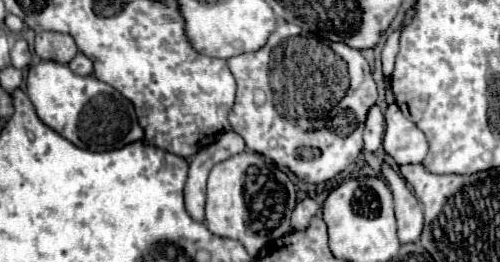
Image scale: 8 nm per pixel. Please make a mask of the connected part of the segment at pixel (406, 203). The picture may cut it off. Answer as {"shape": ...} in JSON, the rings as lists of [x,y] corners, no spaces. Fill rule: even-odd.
{"shape":[[[386,162],[382,164],[382,174],[394,194],[394,204],[396,204],[396,220],[398,220],[398,238],[402,244],[408,242],[418,242],[420,232],[424,226],[422,218],[422,206],[416,200],[416,196],[408,190],[406,182],[398,172],[394,172]]]}

